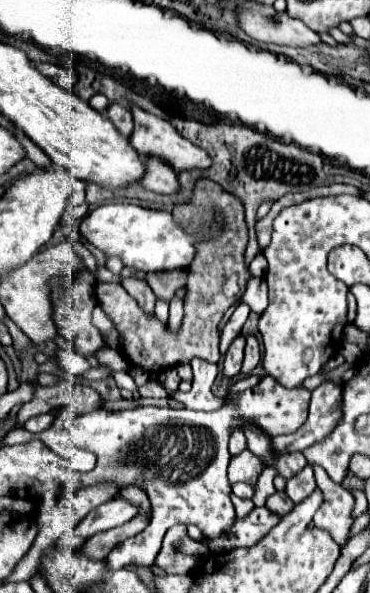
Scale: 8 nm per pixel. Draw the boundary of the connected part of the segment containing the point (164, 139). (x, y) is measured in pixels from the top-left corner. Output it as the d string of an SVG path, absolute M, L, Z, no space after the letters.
M125 101L127 103L127 109L133 113L133 121L135 121L135 127L133 127L133 133L131 133L131 137L129 137L129 143L131 143L131 147L135 149L135 151L139 151L141 155L155 155L155 157L161 157L161 159L165 159L175 171L185 171L185 169L207 169L209 165L211 165L211 157L203 151L203 149L199 149L199 147L195 147L191 141L187 141L187 139L183 139L177 131L175 131L175 127L169 123L169 121L165 121L165 119L161 119L161 117L157 117L157 115L151 115L151 113L147 113L147 111L143 111L139 105L135 105L135 103L131 103L131 101Z

